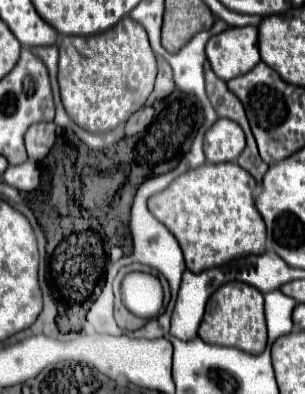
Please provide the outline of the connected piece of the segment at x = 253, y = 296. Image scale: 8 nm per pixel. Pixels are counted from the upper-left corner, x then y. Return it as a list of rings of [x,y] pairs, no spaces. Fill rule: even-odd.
[[[227,282],[213,296],[211,314],[203,316],[199,326],[199,338],[209,344],[233,346],[249,354],[259,354],[267,346],[267,326],[263,316],[263,294],[243,282]]]

